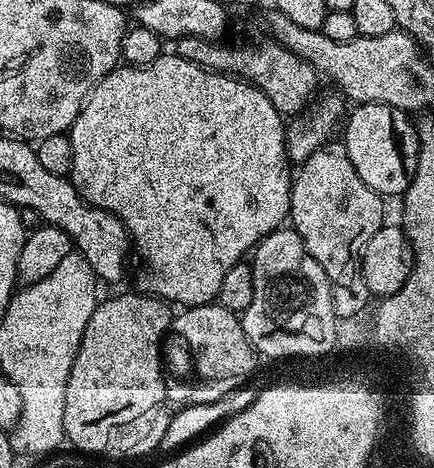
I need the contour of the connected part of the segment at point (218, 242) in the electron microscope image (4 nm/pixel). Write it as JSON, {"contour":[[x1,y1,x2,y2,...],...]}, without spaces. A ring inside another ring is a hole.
{"contour":[[176,54,156,56,150,64,140,66,118,66,109,72,89,94,75,118,73,127,67,135,73,151,73,170,71,179,77,192,87,203,115,214,123,222,131,237,134,249,141,251,149,273,145,284,150,293,164,298,177,306,194,308,200,304,211,304,216,301,219,286,223,286,223,274,231,266,242,263,260,244,261,239,270,236,276,228,286,223,289,214,289,190,291,187,291,161,285,154,286,121,281,113,275,110,271,98,260,92,248,79,230,76,219,72,209,72,195,66]]}

